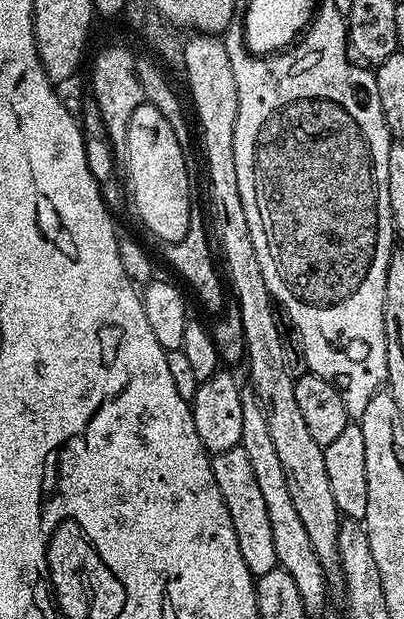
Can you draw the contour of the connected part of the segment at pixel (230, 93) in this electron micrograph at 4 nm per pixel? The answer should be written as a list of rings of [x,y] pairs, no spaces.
[[[189,34],[184,39],[184,47],[185,69],[182,75],[188,78],[192,107],[200,122],[200,147],[204,150],[204,163],[208,166],[208,199],[212,204],[207,204],[206,215],[210,220],[210,235],[218,248],[218,259],[231,298],[242,313],[242,330],[246,332],[244,353],[248,363],[247,382],[258,397],[258,405],[262,405],[262,413],[266,413],[266,426],[270,428],[274,449],[282,461],[282,470],[286,472],[286,486],[290,489],[290,498],[294,500],[294,510],[306,528],[310,545],[314,545],[314,553],[318,553],[318,561],[322,561],[324,576],[329,584],[336,585],[342,579],[338,553],[342,516],[338,505],[334,505],[334,492],[330,489],[326,473],[324,448],[314,441],[302,412],[298,410],[298,400],[294,397],[296,380],[290,377],[286,369],[278,311],[272,295],[266,289],[266,277],[262,277],[262,265],[258,265],[258,253],[254,253],[250,225],[246,225],[246,209],[238,193],[238,168],[234,166],[238,85],[234,85],[234,69],[230,69],[230,57],[224,48],[223,38],[215,34]]]

